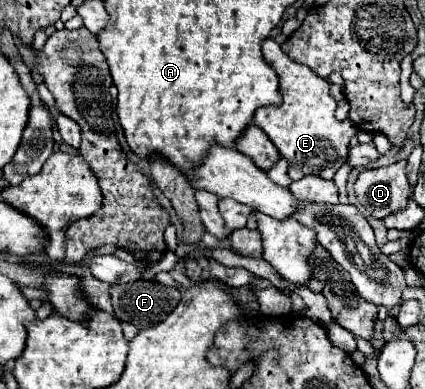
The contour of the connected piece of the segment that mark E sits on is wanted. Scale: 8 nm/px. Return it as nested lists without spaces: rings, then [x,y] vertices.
[[[267,38],[263,42],[263,56],[279,74],[279,90],[283,102],[279,106],[259,108],[253,116],[253,124],[259,126],[277,146],[279,154],[297,164],[303,174],[315,174],[331,180],[335,170],[347,160],[349,140],[353,134],[357,134],[357,128],[351,120],[341,122],[333,116],[337,102],[329,94],[329,82],[319,78],[311,68],[291,60],[275,40]]]

